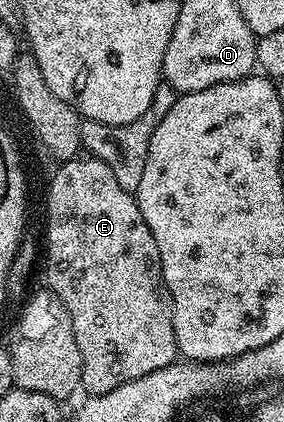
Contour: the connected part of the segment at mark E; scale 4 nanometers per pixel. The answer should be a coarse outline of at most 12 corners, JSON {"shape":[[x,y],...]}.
{"shape":[[94,158],[46,188],[47,280],[108,392],[176,363],[139,203]]}

